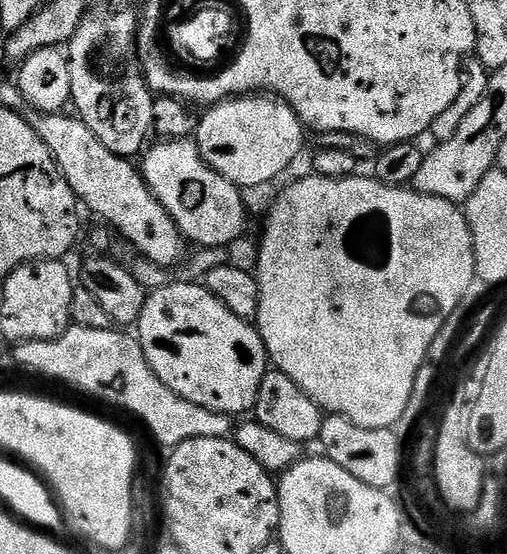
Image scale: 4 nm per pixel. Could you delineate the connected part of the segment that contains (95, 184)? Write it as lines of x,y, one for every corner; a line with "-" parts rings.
31,108
23,111
24,118
36,129
38,136
42,136
46,148
50,148
62,176
66,176
66,184
70,184
77,199
85,207
88,205
102,221
109,222
137,250
141,259
163,268
175,267
185,257
186,240
180,235
170,212
162,208
158,196
154,196
146,184
143,173
137,167
135,170
129,159
110,152
79,117
69,114
42,114

